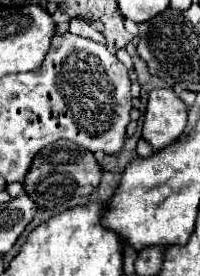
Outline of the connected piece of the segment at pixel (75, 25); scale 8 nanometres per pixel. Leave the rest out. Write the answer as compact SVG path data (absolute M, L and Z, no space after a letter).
M70 19L70 31L72 33L78 33L78 35L84 35L92 41L98 41L98 43L104 43L106 45L106 39L100 31L96 31L88 21L80 21L80 19Z

